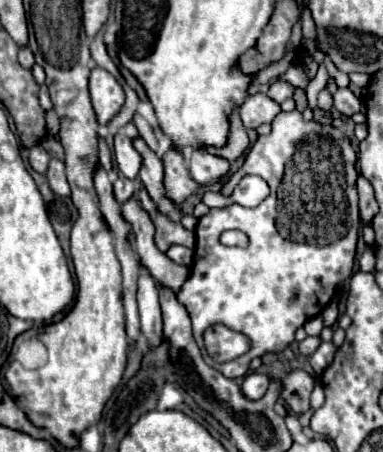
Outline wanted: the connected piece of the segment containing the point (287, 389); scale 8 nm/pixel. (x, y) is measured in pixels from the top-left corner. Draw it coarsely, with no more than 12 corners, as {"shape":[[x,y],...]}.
{"shape":[[292,371],[282,379],[280,397],[288,411],[310,409],[314,377]]}

